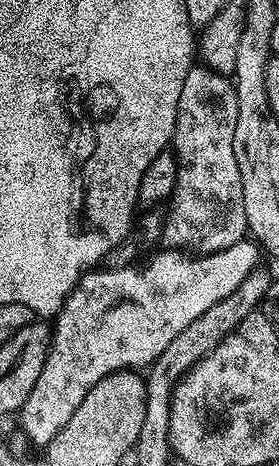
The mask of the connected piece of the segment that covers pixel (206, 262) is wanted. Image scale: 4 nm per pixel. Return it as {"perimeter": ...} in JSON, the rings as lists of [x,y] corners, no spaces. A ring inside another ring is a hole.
{"perimeter":[[[250,239],[232,243],[232,247],[224,247],[224,251],[201,255],[191,255],[173,247],[163,250],[163,253],[155,252],[147,265],[135,263],[123,269],[108,269],[108,287],[96,287],[96,297],[92,297],[94,319],[88,315],[88,333],[51,336],[50,350],[44,359],[40,379],[36,379],[36,387],[32,387],[29,399],[20,410],[22,433],[32,444],[45,447],[49,441],[56,439],[56,431],[72,419],[76,407],[84,403],[84,395],[88,395],[88,391],[92,391],[92,387],[96,387],[96,383],[105,377],[123,372],[124,363],[130,363],[130,371],[142,371],[153,365],[164,347],[168,347],[168,343],[172,343],[172,339],[176,339],[188,323],[200,319],[200,315],[204,315],[208,307],[220,303],[220,299],[228,299],[228,295],[232,295],[232,291],[244,283],[246,276],[260,265],[259,246]]]}

